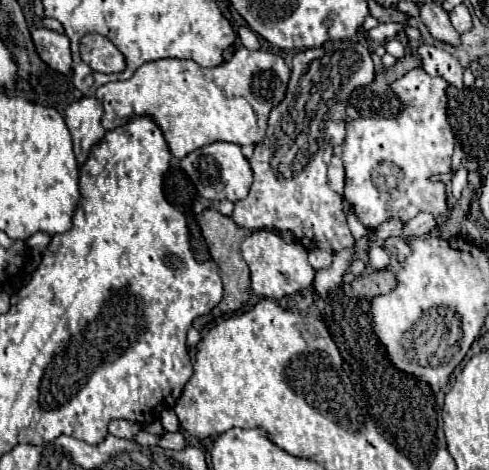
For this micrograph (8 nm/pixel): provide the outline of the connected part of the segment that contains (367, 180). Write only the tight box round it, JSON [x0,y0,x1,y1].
[342,67,454,229]

